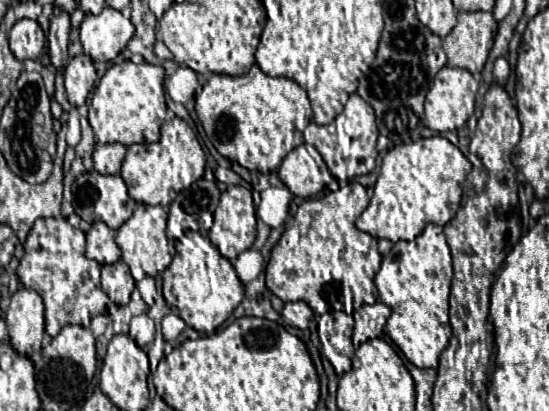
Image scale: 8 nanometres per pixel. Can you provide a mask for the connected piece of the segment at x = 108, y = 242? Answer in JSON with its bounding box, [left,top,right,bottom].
[86,223,120,265]

